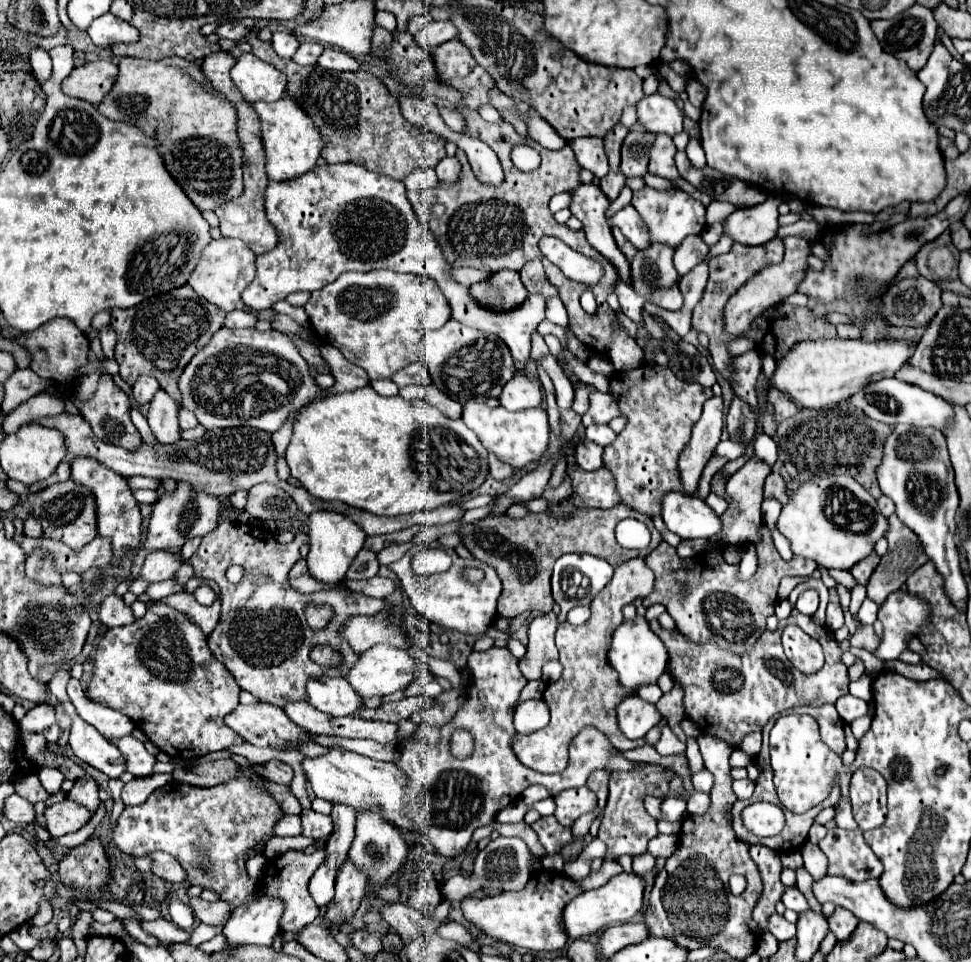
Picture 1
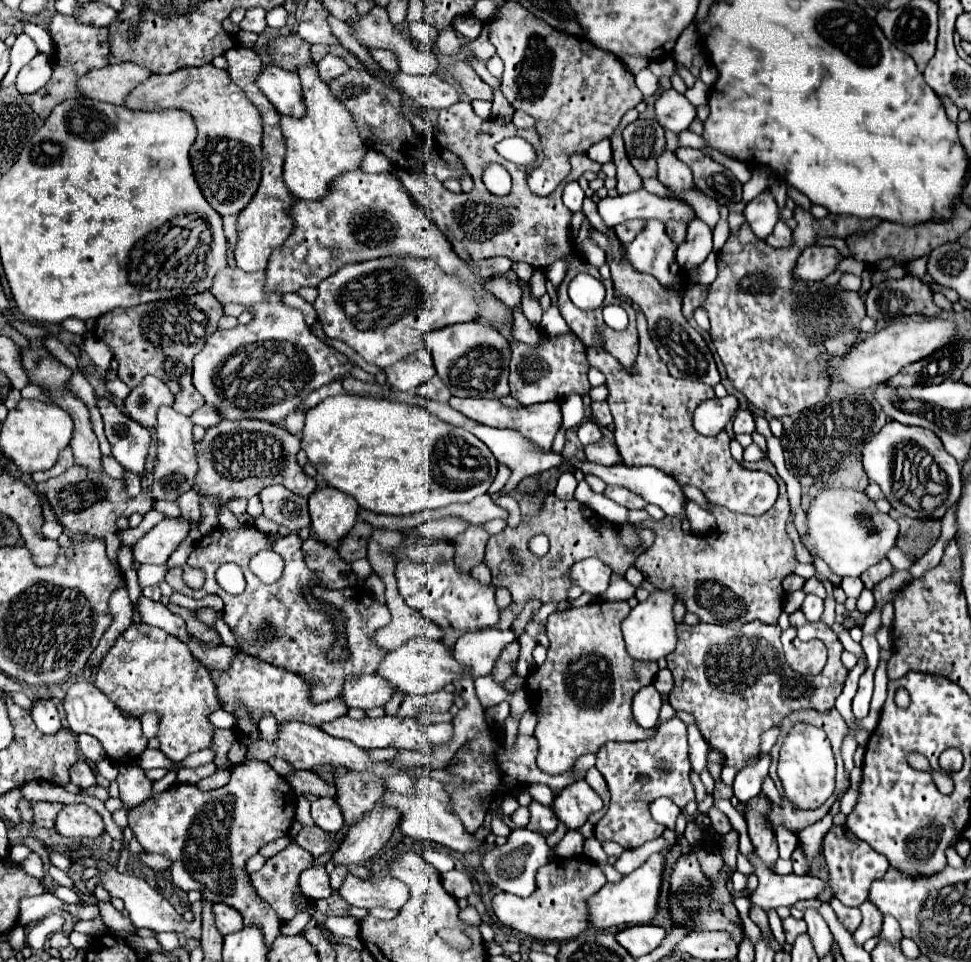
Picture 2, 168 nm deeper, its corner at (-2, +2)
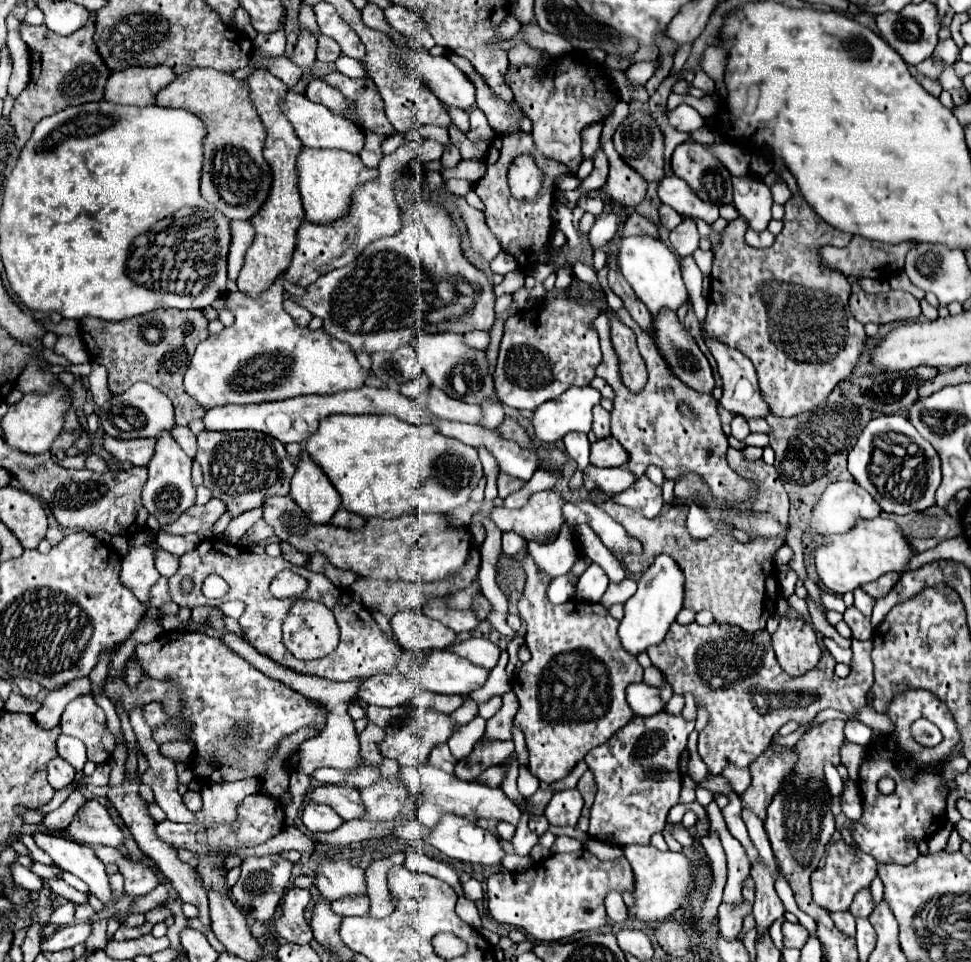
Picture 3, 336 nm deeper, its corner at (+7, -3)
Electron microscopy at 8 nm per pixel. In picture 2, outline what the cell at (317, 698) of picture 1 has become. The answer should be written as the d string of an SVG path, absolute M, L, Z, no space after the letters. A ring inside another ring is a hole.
M364 675L364 677L348 677L344 683L342 697L348 707L360 707L360 709L372 709L372 707L384 707L396 689L388 685L380 675Z

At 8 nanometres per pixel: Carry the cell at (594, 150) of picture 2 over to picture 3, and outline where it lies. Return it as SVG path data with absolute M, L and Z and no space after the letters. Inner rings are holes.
M589 126L583 132L583 158L595 158L595 152L599 150L599 134L601 134L601 126Z

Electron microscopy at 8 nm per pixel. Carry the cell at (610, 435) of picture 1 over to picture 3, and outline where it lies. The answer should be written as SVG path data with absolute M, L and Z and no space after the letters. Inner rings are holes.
M571 432L563 438L565 442L565 450L567 454L579 464L579 466L587 466L589 464L589 440L587 434L583 432Z

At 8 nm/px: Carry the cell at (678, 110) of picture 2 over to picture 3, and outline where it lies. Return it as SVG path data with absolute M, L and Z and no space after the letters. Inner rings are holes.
M681 104L681 106L667 112L667 122L673 128L677 128L679 132L691 132L691 130L703 126L703 116L695 108Z

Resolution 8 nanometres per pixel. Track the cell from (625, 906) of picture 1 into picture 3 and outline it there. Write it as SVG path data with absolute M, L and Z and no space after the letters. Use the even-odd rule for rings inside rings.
M627 846L623 854L633 854L633 874L635 874L635 904L627 908L629 920L639 922L663 922L683 904L687 904L687 894L691 892L691 868L685 854L661 852L653 846Z

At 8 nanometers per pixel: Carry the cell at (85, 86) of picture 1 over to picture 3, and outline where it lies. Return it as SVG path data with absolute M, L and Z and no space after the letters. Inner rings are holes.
M131 66L119 72L111 72L105 86L105 100L121 106L149 106L157 90L167 86L175 74L167 66L141 68Z

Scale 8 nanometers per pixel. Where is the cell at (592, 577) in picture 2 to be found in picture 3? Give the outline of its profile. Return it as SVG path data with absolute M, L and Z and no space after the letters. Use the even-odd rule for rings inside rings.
M593 564L579 578L575 598L581 602L599 602L603 592L607 590L607 584L609 584L609 578L605 576L605 572L597 564Z

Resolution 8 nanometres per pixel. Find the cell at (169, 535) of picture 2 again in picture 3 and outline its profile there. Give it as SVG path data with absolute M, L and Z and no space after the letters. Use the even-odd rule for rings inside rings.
M139 544L133 546L121 564L123 584L141 600L147 602L149 586L155 584L159 572L155 568L155 556L159 552L157 544Z

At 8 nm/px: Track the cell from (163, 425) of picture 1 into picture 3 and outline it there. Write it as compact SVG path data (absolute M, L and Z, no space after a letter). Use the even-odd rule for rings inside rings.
M165 430L157 438L155 454L147 466L149 478L143 488L143 506L147 508L149 514L157 518L159 524L171 524L175 518L185 512L189 506L195 504L195 488L191 484L191 458L181 450L181 446L175 442L173 434Z

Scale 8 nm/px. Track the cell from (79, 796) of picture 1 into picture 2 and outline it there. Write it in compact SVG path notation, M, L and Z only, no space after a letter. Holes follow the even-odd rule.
M78 759L76 765L72 765L72 771L70 771L70 781L80 785L82 789L88 789L92 785L96 785L96 773L94 769L90 767L88 761L84 759Z

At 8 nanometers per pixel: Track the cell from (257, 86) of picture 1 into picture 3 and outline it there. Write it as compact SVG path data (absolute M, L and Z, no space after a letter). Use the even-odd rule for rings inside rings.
M287 90L285 96L279 100L279 108L283 112L283 116L293 124L295 134L299 136L299 140L305 146L315 146L315 148L343 148L349 152L361 152L363 148L363 132L355 126L355 122L333 114L327 106L323 104L315 104L309 98L305 98L303 94L297 94L293 90Z

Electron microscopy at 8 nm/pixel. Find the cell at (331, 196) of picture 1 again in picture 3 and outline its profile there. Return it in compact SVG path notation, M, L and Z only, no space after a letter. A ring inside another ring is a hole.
M409 140L401 148L397 148L393 154L383 156L379 162L379 176L375 180L369 180L355 188L355 194L351 196L351 206L347 216L331 222L331 224L313 224L309 220L303 220L297 232L297 246L291 258L289 268L281 274L281 280L293 282L297 286L307 288L313 284L319 276L343 268L351 264L371 242L383 238L383 236L395 236L403 222L401 222L401 206L395 196L395 180L401 176L405 164L409 164L413 158L419 156L419 142Z

